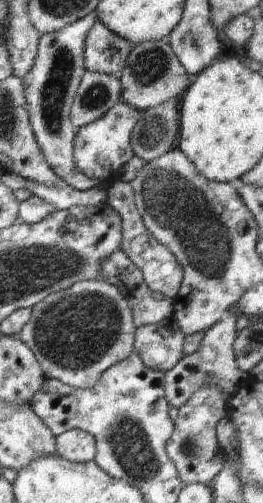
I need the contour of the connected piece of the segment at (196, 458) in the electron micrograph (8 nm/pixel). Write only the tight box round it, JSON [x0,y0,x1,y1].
[166,387,229,486]

